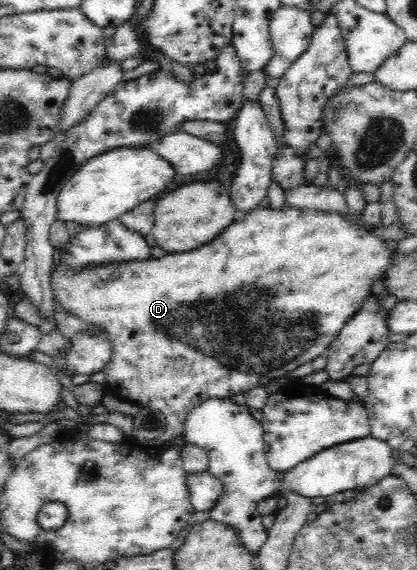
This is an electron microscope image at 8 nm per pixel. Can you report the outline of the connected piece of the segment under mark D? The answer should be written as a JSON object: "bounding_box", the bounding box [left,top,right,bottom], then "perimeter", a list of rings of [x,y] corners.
{"bounding_box":[50,201,397,447],"perimeter":[[[379,201],[367,203],[360,216],[352,215],[349,219],[340,217],[338,213],[300,210],[288,206],[283,209],[271,209],[268,205],[260,206],[247,215],[237,218],[222,234],[216,236],[216,240],[192,252],[176,252],[176,254],[166,254],[164,258],[132,260],[124,264],[88,266],[88,268],[82,268],[80,272],[72,272],[70,265],[60,259],[57,264],[52,264],[50,288],[57,305],[64,307],[68,313],[72,313],[82,322],[92,325],[108,339],[108,343],[112,343],[112,356],[101,370],[105,374],[108,393],[122,401],[138,403],[141,407],[158,410],[167,417],[166,432],[158,440],[154,439],[146,443],[149,446],[161,447],[162,443],[172,436],[183,433],[188,414],[194,408],[198,408],[202,402],[230,399],[237,394],[244,394],[255,386],[265,385],[271,379],[292,372],[294,368],[311,362],[325,353],[330,342],[336,338],[337,332],[340,332],[340,328],[346,324],[348,316],[352,316],[364,302],[364,296],[368,296],[370,284],[378,280],[380,274],[386,273],[388,266],[397,258],[392,257],[393,244],[380,241],[372,235],[372,232],[364,229],[364,224],[380,226],[382,205]]]}

